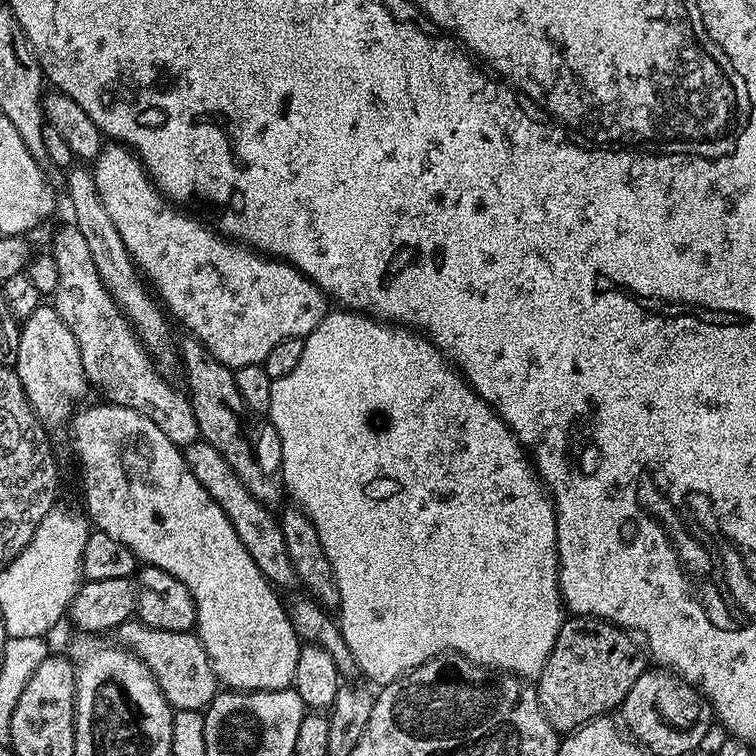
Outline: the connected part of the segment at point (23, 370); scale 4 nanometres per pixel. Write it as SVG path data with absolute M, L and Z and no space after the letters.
M41 302L30 318L20 324L20 341L14 367L36 419L49 430L60 428L63 424L65 427L77 411L76 403L90 392L78 342L74 334L70 334L70 326L62 322L58 310L51 303Z

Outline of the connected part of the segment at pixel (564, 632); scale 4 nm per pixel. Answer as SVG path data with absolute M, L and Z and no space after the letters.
M565 619L554 650L534 684L542 710L557 734L571 734L583 729L587 720L599 721L605 713L619 709L626 694L630 694L630 686L646 670L645 645L632 636L635 635L607 620Z

